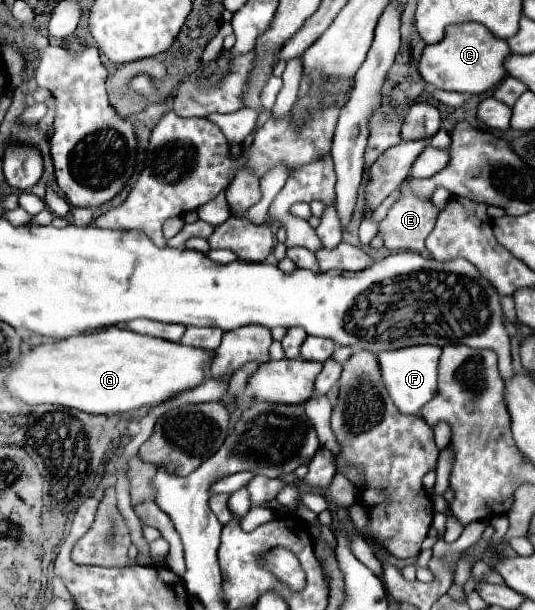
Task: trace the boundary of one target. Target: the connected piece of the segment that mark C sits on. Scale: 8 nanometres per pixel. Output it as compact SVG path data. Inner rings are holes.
M481 23L449 25L443 41L427 45L419 59L421 77L435 89L457 91L467 95L479 95L499 85L507 71L503 67L505 57L511 53L507 41L493 37Z

